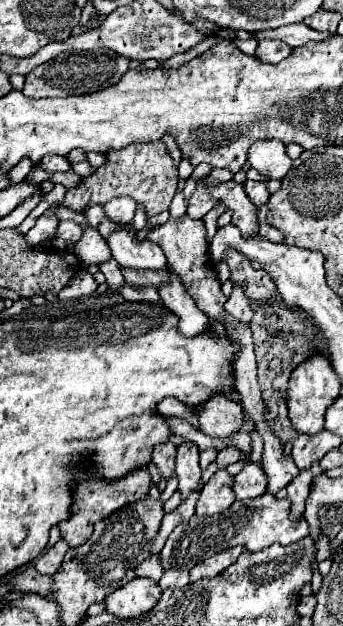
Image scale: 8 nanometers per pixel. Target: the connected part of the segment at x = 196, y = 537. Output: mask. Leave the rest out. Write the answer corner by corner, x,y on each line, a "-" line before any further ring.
264,493
264,495
248,499
248,501
234,501
232,515
230,513
212,515
212,517
194,515
188,523
178,525
170,533
160,557
162,557
164,569
190,571
192,565
208,559
208,555
214,555
216,551
222,551
228,547
244,545
248,551
262,551
274,543
290,545
290,543
306,537
308,533
310,531
308,531
308,523
304,517
302,517
302,521
290,521
288,499
276,499
274,495

